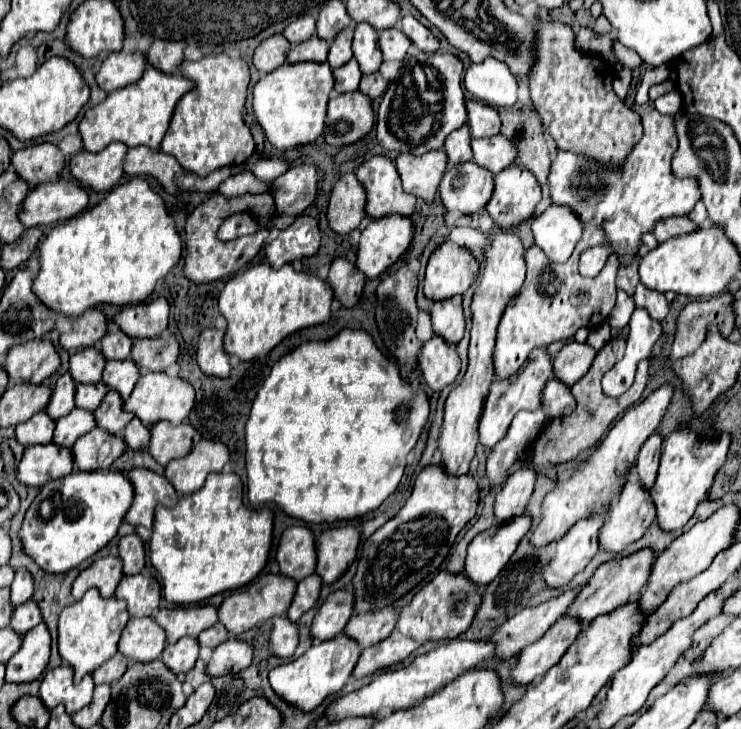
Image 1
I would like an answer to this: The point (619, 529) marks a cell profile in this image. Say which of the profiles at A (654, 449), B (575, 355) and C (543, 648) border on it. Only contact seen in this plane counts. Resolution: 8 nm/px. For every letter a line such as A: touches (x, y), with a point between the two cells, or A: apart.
A: touches (643, 486)
B: apart
C: apart

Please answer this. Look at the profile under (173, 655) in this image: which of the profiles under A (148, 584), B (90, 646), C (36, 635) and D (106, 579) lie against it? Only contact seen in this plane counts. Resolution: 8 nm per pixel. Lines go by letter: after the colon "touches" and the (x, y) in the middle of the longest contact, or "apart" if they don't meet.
A: apart
B: apart
C: apart
D: apart

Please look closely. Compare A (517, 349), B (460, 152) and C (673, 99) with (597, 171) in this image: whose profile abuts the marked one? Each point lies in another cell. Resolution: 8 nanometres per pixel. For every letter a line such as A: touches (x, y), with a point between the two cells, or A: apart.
A: touches (595, 246)
B: apart
C: touches (664, 113)

